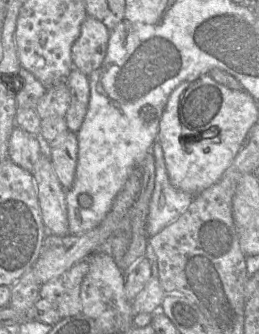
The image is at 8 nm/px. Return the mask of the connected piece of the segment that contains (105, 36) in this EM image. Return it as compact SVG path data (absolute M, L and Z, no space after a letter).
M87 17L71 50L74 68L89 76L105 58L110 31L99 20Z

